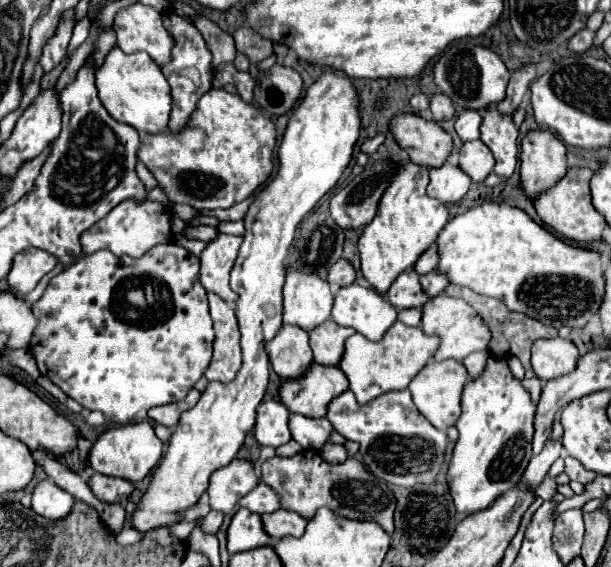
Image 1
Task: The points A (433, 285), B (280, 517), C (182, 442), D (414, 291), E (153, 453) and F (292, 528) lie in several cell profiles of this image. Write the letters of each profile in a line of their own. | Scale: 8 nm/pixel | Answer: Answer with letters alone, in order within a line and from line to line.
A
B F
C
D
E

